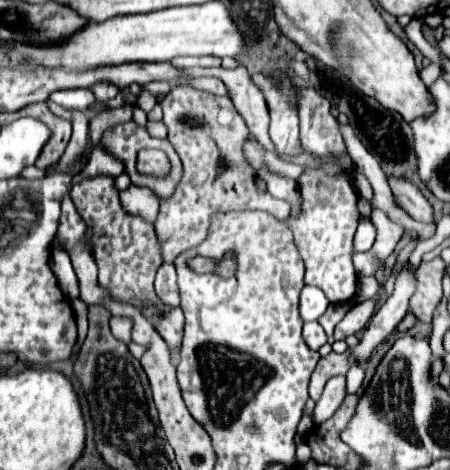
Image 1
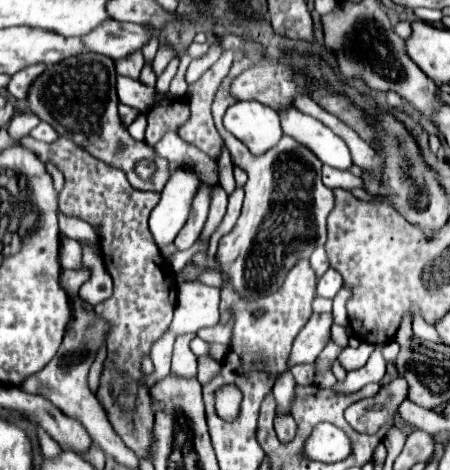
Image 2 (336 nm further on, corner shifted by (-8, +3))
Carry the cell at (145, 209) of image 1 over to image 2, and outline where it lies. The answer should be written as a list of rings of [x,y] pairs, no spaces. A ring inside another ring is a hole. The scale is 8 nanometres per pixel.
[[[84,52],[84,56],[64,60],[54,68],[46,68],[40,78],[30,88],[28,94],[30,110],[44,122],[48,122],[60,136],[84,144],[92,156],[106,162],[108,166],[120,168],[128,182],[136,190],[156,190],[160,192],[168,182],[168,164],[158,158],[146,142],[136,142],[130,138],[128,130],[120,124],[118,116],[118,96],[116,96],[116,70],[114,60],[104,58],[96,52]],[[148,160],[154,164],[154,174],[150,178],[140,178],[136,174],[136,164]]]

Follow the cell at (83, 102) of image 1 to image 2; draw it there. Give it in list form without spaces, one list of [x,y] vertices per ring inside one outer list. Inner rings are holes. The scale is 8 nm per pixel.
[[[118,76],[118,98],[122,104],[138,108],[140,112],[148,112],[152,108],[152,102],[156,98],[156,90],[144,86],[140,80],[132,80],[126,76]]]

